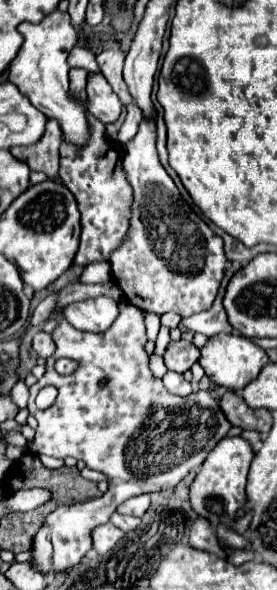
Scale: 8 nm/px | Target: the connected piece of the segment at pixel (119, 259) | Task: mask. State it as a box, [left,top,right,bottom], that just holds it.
[110,123,224,317]

